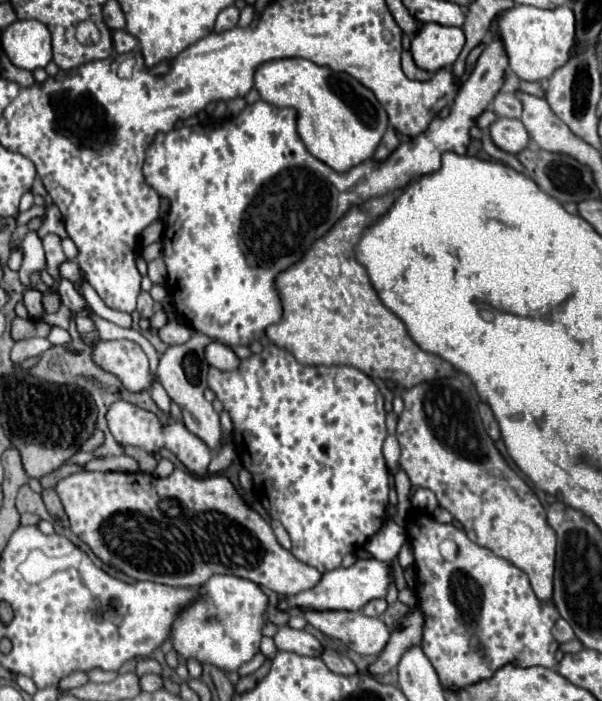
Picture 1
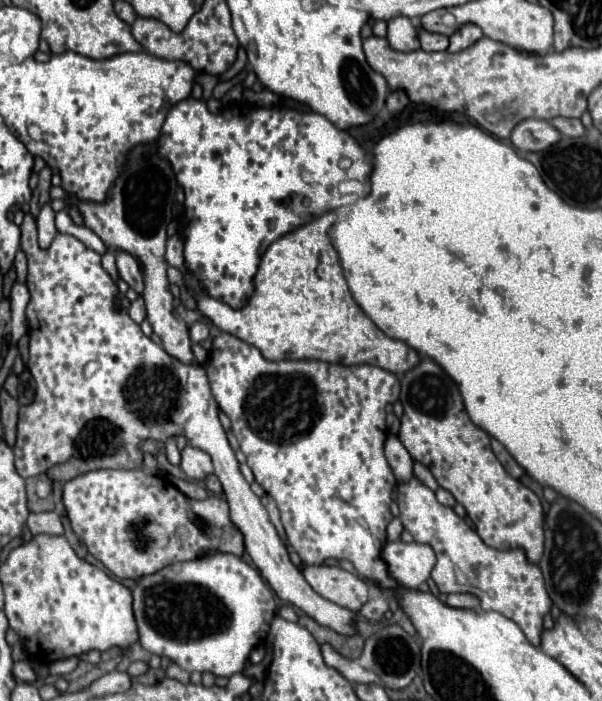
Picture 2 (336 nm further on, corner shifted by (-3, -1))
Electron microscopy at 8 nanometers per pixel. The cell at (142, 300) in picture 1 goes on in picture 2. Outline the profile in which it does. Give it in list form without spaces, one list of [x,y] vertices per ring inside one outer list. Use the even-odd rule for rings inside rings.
[[[117,250],[115,256],[117,256],[119,276],[129,284],[131,290],[135,290],[135,292],[141,296],[145,284],[143,284],[143,274],[141,274],[141,268],[139,268],[137,260],[135,260],[131,254],[123,252],[123,250]]]

